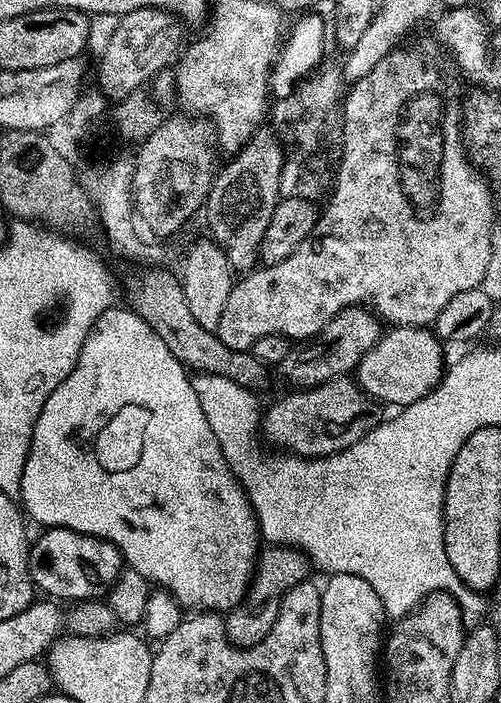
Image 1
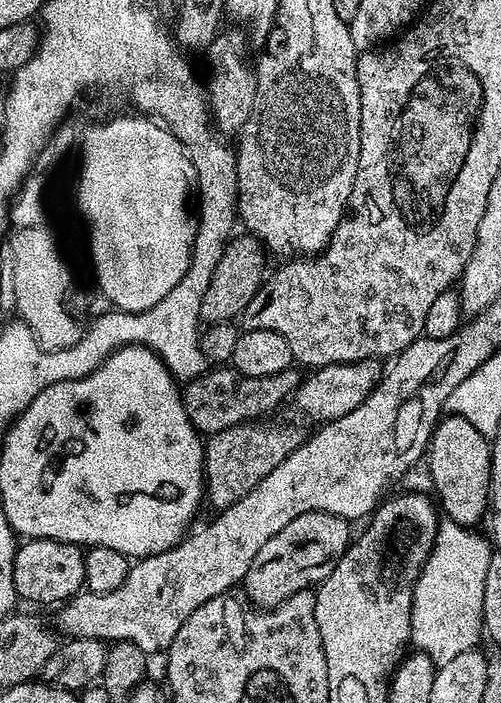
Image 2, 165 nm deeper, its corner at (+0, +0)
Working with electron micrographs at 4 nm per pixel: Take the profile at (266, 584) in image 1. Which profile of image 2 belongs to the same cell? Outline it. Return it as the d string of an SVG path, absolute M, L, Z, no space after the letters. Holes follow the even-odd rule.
M307 512L282 526L282 530L254 554L254 562L250 562L250 570L246 570L242 589L247 603L260 610L276 608L296 592L319 585L344 557L350 543L348 528L349 521L325 512Z

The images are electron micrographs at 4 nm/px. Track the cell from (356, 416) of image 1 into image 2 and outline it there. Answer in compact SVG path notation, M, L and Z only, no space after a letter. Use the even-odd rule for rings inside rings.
M268 422L239 424L221 432L213 432L207 437L204 445L204 491L207 503L212 503L213 509L223 510L234 506L238 498L246 498L246 494L250 494L250 490L254 490L254 486L258 486L258 482L262 482L262 478L266 478L266 474L278 466L278 462L285 460L306 439L305 433L300 433L288 424L264 423Z

